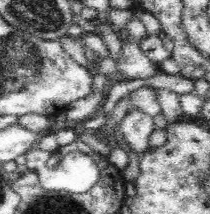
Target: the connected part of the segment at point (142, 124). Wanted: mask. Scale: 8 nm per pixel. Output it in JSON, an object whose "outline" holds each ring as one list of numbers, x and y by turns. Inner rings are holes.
{"outline":[[131,109,119,125,123,141,131,147,133,162,139,160,146,152,150,151,149,136,155,131,153,118,144,111]]}

